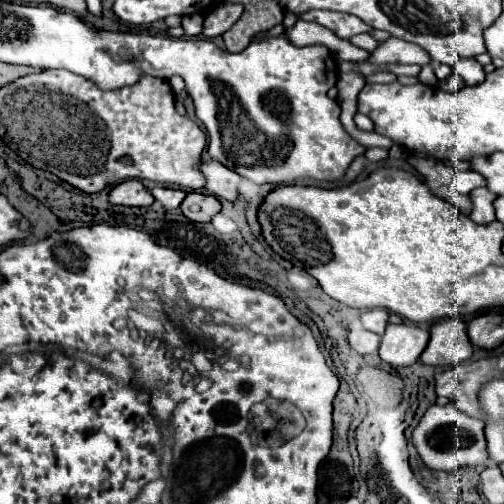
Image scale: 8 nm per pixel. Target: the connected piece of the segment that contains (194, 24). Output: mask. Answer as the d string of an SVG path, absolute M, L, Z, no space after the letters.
M200 14L184 16L182 18L182 28L186 30L186 36L198 36L202 32L202 22L204 22L204 16L200 16Z

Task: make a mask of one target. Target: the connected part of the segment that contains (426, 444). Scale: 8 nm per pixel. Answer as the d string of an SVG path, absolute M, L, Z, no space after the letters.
M448 402L446 406L432 406L422 416L418 428L412 434L414 446L424 460L424 464L432 470L456 470L458 466L476 466L486 464L486 440L484 440L484 422L466 416L456 408L456 404Z

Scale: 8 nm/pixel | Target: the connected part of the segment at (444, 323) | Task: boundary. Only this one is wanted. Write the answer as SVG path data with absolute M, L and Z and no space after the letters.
M440 320L430 328L430 342L420 356L428 366L454 366L472 356L472 344L464 320Z

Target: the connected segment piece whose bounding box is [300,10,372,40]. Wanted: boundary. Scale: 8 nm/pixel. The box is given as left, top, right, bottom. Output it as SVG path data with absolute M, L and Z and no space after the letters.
M312 10L306 12L304 16L300 16L306 22L316 22L328 30L332 30L338 38L342 40L350 40L356 34L364 34L370 32L372 28L362 22L358 16L352 14L342 14L342 12L326 12L326 10Z

